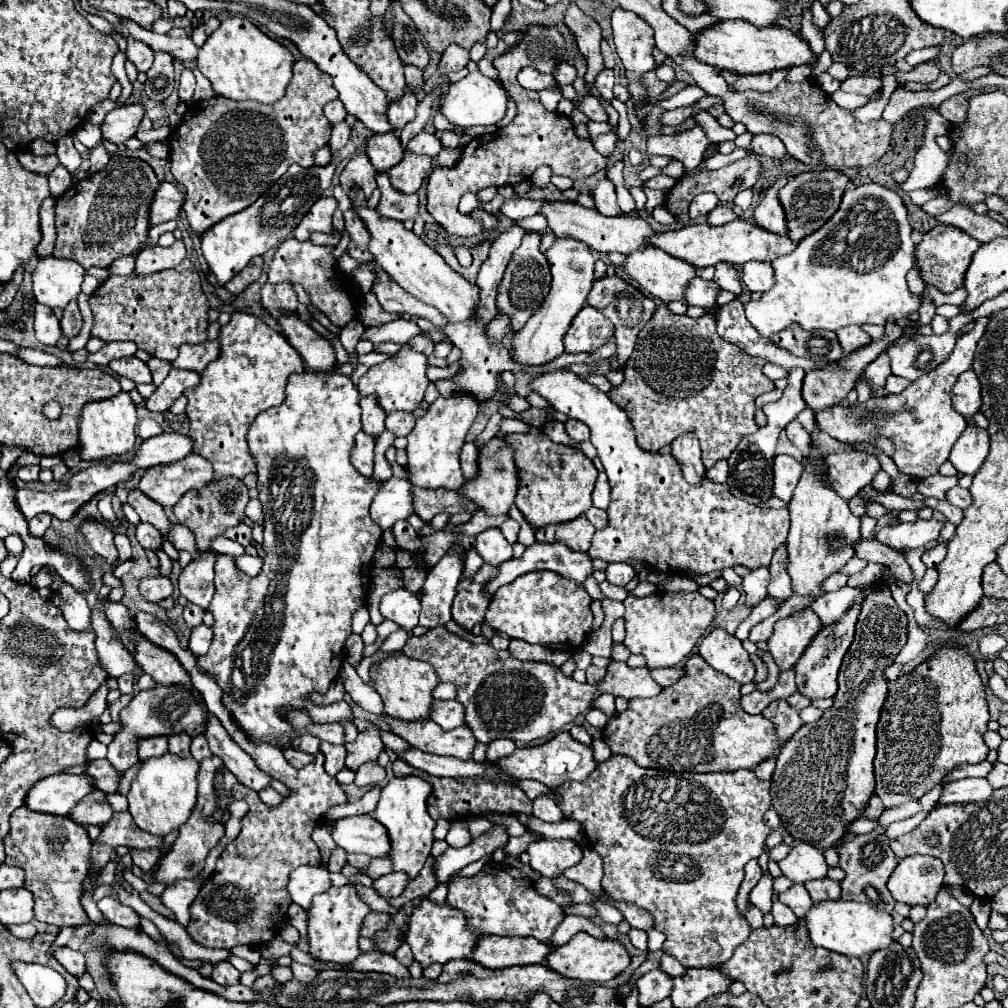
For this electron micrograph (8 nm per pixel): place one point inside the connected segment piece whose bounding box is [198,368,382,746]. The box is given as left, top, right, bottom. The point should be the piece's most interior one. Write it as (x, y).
(279, 636)

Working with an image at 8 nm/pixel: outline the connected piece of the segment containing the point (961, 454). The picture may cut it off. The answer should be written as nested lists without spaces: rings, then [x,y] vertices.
[[[968,426],[964,434],[958,438],[950,452],[950,462],[960,474],[974,476],[982,462],[988,456],[988,434],[976,426]]]

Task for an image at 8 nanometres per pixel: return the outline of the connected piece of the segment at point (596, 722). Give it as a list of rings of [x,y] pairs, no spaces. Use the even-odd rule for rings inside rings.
[[[598,708],[588,710],[588,712],[586,712],[586,720],[588,720],[594,728],[604,728],[604,726],[608,724],[608,716],[606,716],[602,710],[598,710]]]

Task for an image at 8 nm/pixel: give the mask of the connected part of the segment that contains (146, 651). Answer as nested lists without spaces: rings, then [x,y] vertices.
[[[134,634],[134,638],[138,638],[134,658],[138,660],[138,666],[144,668],[146,674],[150,674],[158,684],[164,684],[164,686],[182,684],[182,686],[192,688],[192,684],[188,682],[188,674],[184,672],[176,656],[168,654],[168,650],[160,650],[158,646],[152,646],[140,634]]]

